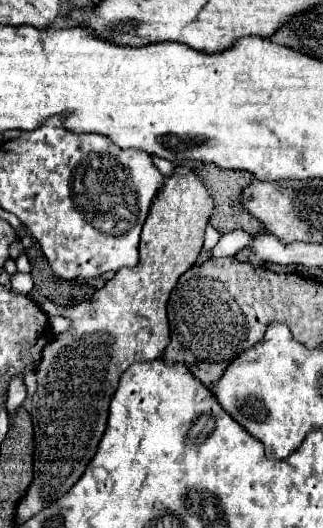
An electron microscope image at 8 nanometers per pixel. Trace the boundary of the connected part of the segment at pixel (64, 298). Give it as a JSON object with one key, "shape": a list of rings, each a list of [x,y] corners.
{"shape":[[[37,244],[27,250],[27,256],[29,256],[31,264],[33,264],[31,276],[33,276],[35,288],[39,290],[41,296],[49,298],[51,302],[55,302],[59,306],[75,306],[75,304],[81,304],[81,302],[85,302],[85,300],[89,300],[93,296],[93,292],[95,292],[93,286],[81,284],[77,280],[57,278],[53,274],[51,266],[47,264],[45,256],[37,248]]]}

